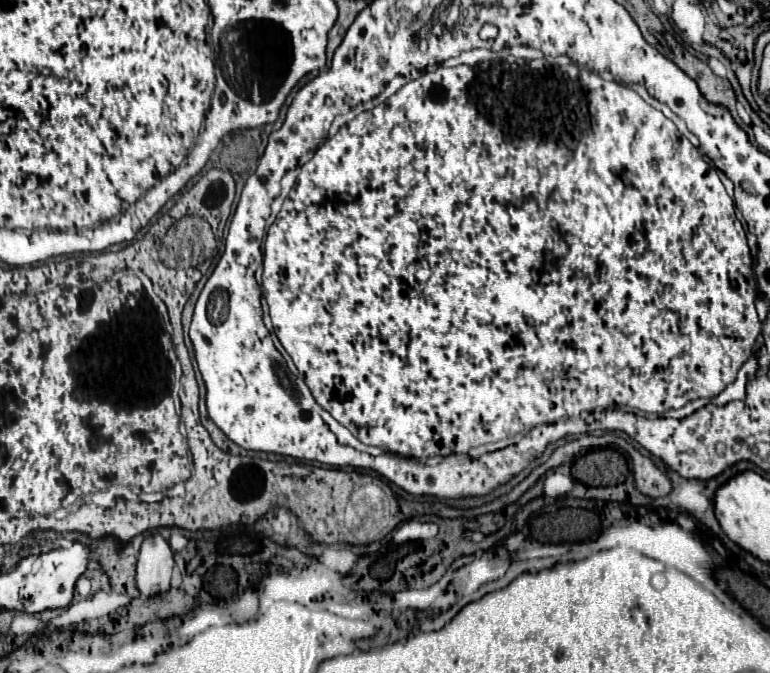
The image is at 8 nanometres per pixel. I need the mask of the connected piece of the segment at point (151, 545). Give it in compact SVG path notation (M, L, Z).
M148 536L142 542L138 556L136 584L142 596L158 596L170 590L174 558L168 542L162 536Z

